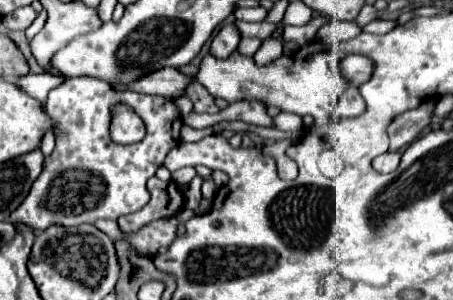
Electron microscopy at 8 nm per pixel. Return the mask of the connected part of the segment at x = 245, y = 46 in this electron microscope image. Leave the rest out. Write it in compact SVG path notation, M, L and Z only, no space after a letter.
M242 38L240 44L238 44L238 52L246 54L246 56L252 56L260 48L260 44L262 42L258 38Z

